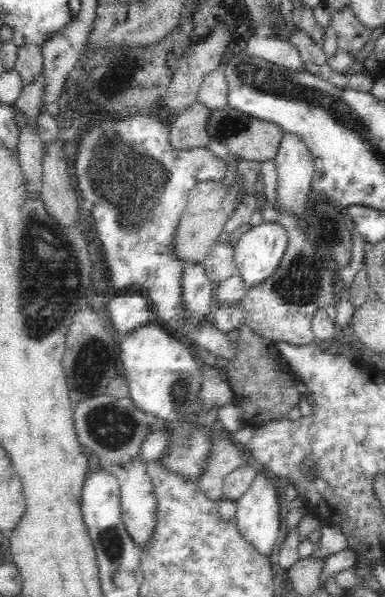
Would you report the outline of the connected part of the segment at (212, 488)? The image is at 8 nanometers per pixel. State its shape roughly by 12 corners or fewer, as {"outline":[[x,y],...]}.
{"outline":[[221,437],[211,447],[201,491],[223,499],[225,477],[247,463],[245,447]]}

